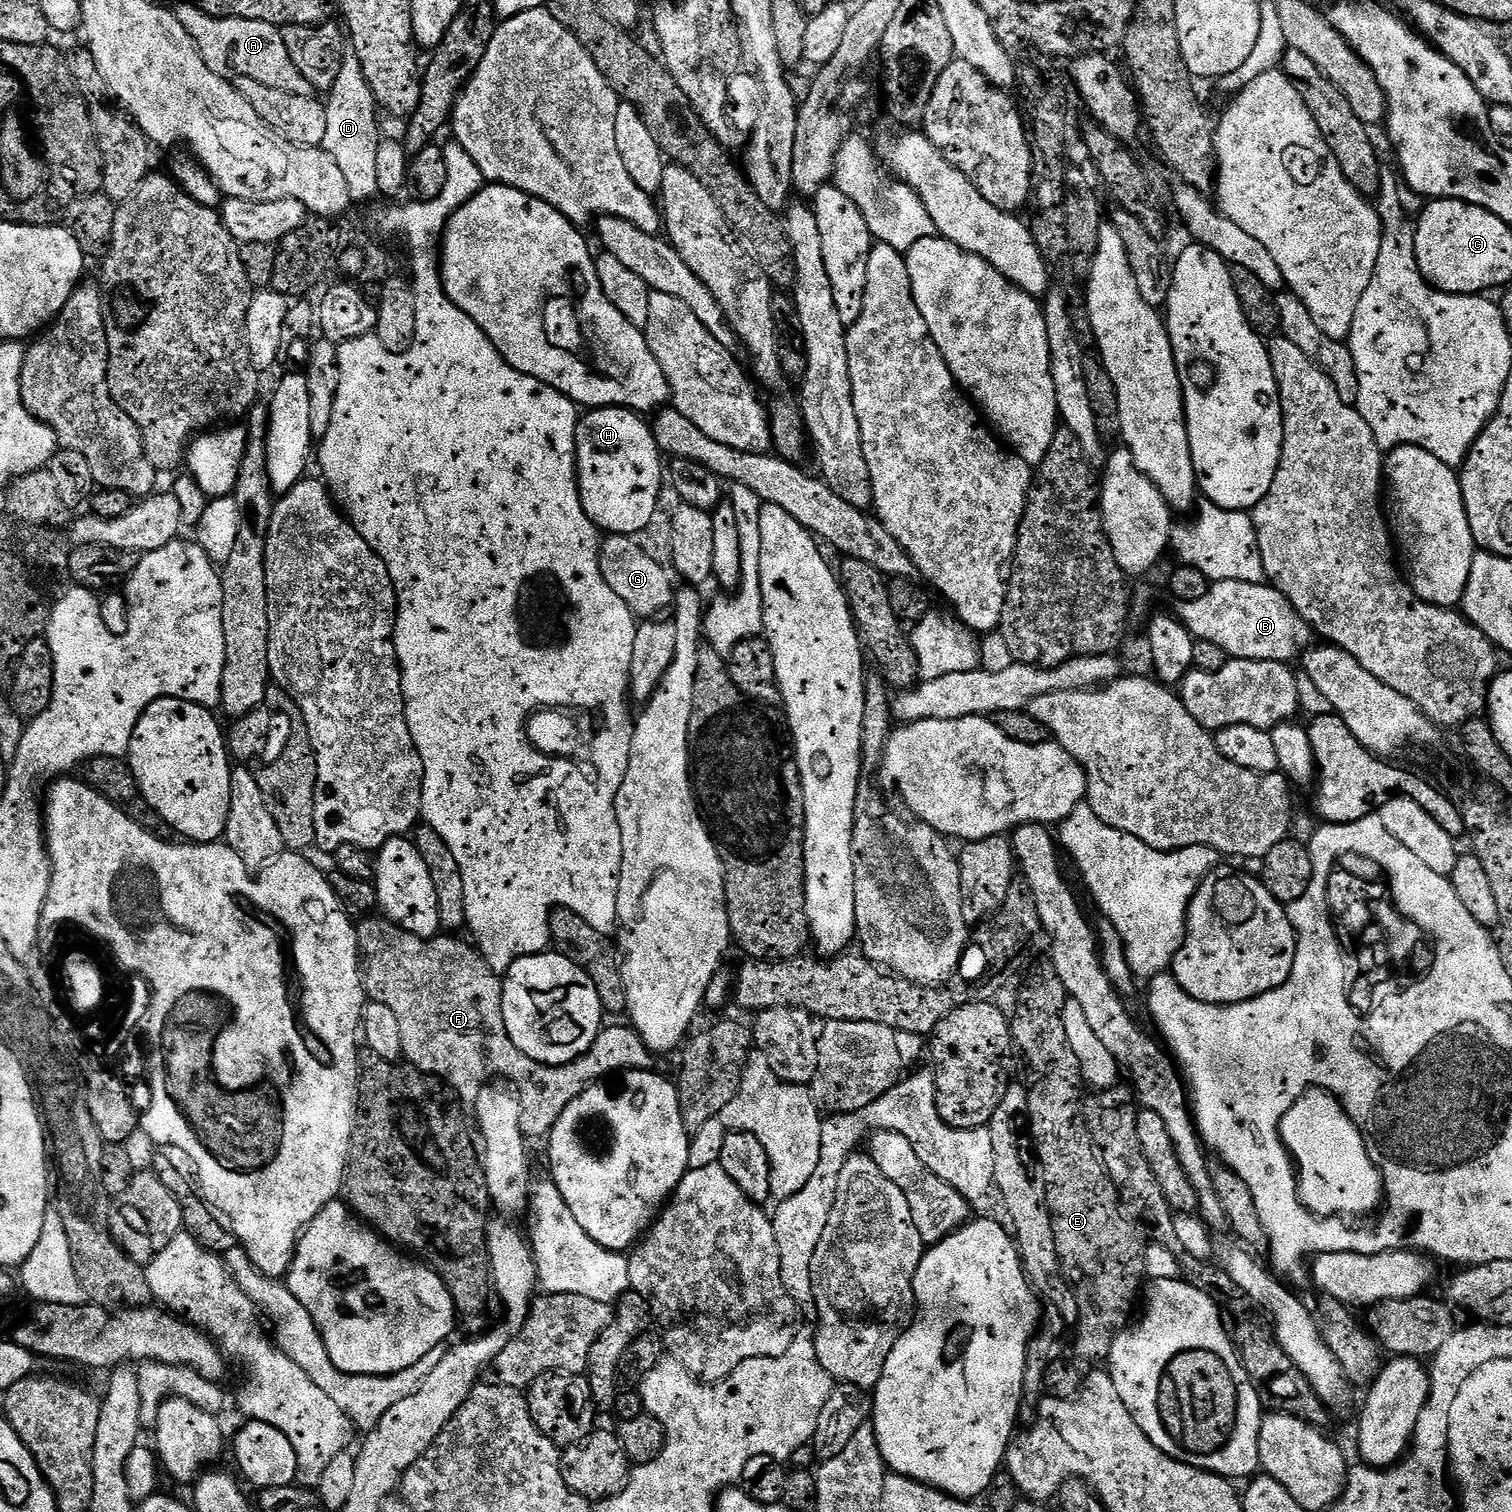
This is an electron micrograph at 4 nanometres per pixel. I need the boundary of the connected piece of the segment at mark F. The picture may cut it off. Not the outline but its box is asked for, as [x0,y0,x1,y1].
[356,918,657,1138]

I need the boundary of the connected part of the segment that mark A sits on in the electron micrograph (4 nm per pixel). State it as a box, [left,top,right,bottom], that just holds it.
[174,2,313,96]

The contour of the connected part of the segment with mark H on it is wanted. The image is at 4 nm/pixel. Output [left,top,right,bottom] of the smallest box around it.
[576,408,666,538]

